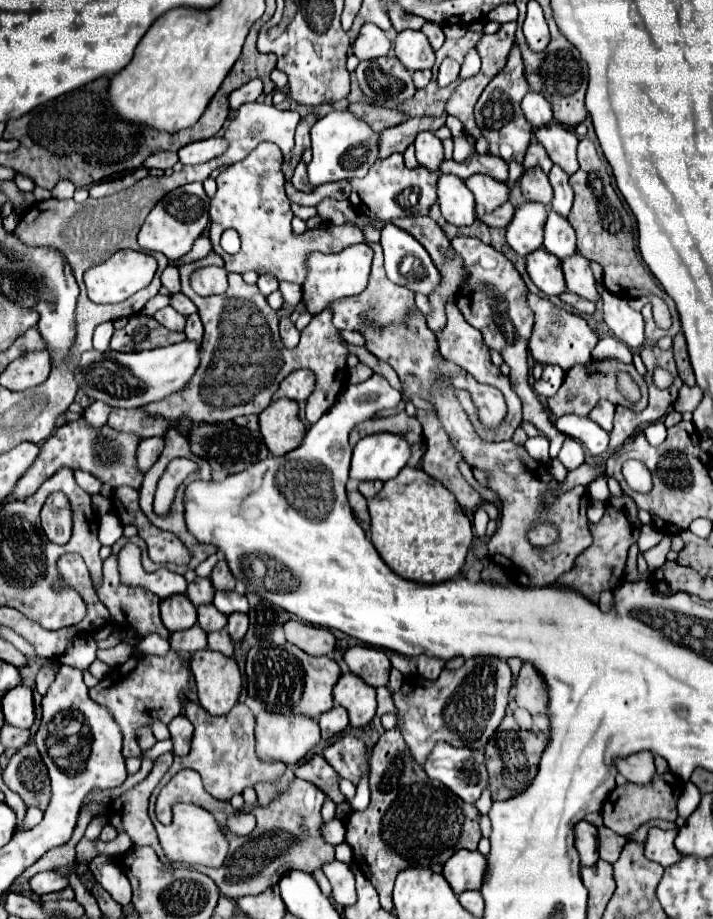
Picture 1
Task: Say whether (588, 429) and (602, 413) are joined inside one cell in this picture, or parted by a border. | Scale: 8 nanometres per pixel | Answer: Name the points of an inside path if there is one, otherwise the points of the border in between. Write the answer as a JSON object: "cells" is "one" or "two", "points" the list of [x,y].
{"cells":"two","points":[[588,417],[592,418],[595,422],[597,422],[597,424],[601,428],[603,428],[603,430],[606,430],[609,433]]}

